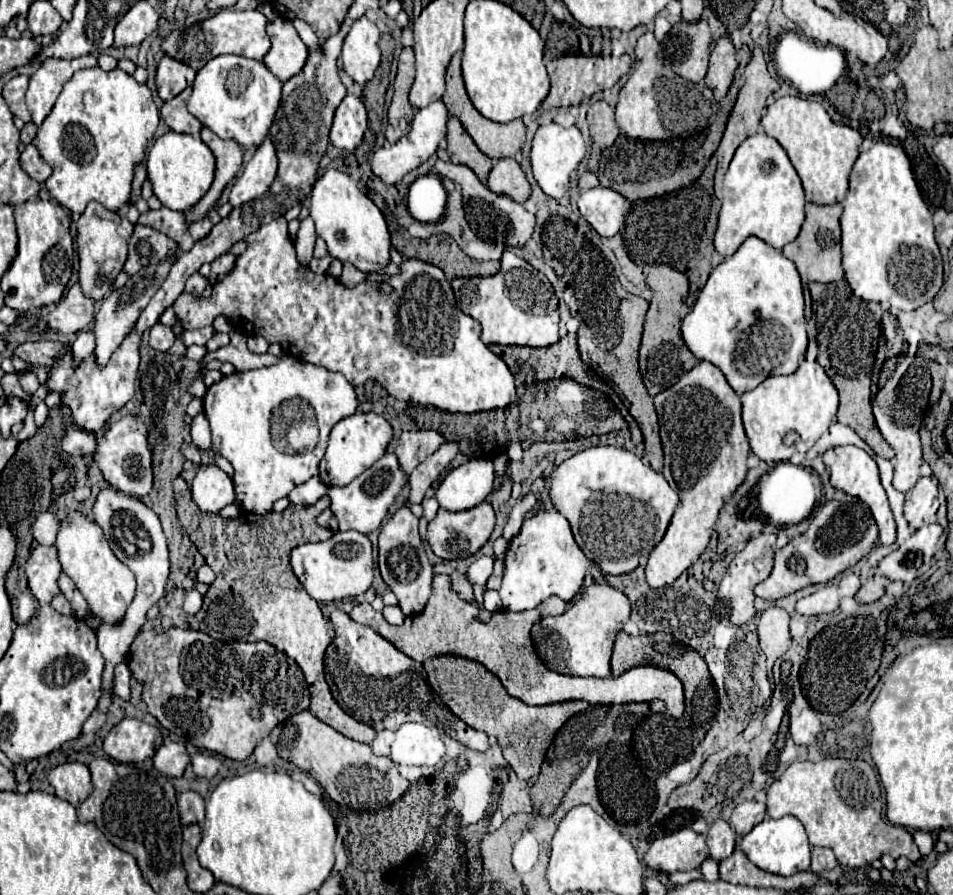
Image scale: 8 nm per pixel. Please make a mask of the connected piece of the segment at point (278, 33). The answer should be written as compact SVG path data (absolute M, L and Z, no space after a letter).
M277 18L267 26L267 30L273 46L263 62L281 82L285 82L303 70L309 58L309 48L299 38L291 20Z

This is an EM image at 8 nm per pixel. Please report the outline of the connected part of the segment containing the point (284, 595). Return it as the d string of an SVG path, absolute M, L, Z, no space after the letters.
M175 478L175 500L177 516L191 536L191 542L203 554L205 562L217 574L209 592L205 594L203 608L195 614L195 628L209 634L211 638L225 642L259 642L265 640L277 650L293 658L305 674L311 694L311 712L325 724L335 728L347 738L357 742L373 742L375 730L367 724L357 722L345 714L329 692L323 676L323 654L335 638L333 626L321 614L319 604L305 592L297 576L289 566L289 550L305 542L319 542L333 536L329 528L321 528L315 518L329 508L329 496L321 498L315 506L289 504L285 512L269 512L265 516L241 514L235 520L223 520L219 514L201 512L191 500L189 484Z

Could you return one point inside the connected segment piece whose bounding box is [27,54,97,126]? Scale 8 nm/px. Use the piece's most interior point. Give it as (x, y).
(45, 83)

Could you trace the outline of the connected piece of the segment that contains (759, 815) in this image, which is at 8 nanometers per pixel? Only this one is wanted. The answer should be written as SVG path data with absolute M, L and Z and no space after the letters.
M747 800L735 806L733 814L731 814L731 826L739 836L745 836L747 832L753 830L753 826L757 826L763 818L765 818L767 810L763 802L757 800Z

